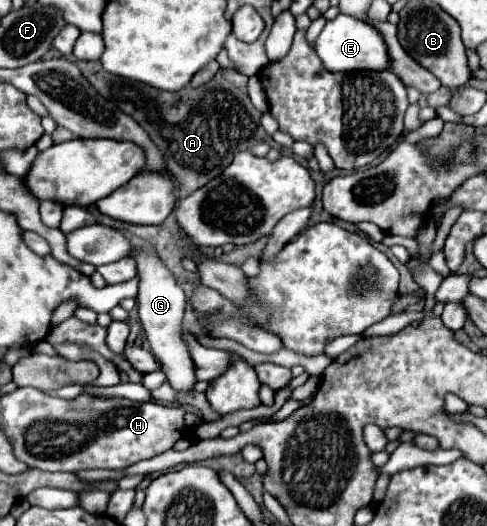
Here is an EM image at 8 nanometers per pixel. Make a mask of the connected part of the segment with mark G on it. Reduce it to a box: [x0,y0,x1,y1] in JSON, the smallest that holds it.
[136,250,196,392]

